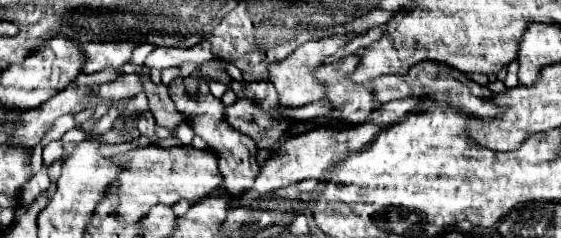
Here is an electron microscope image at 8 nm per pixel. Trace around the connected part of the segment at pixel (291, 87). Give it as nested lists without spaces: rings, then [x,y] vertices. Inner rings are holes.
[[[322,38],[322,40],[316,40],[316,42],[306,42],[306,44],[298,46],[286,60],[268,64],[268,82],[272,82],[276,92],[278,92],[278,106],[298,108],[298,106],[306,106],[310,102],[324,98],[324,86],[314,82],[312,72],[318,66],[322,66],[328,56],[336,54],[336,50],[342,48],[344,44],[348,44],[350,40],[352,38],[344,38],[344,42],[340,42],[340,38]]]

